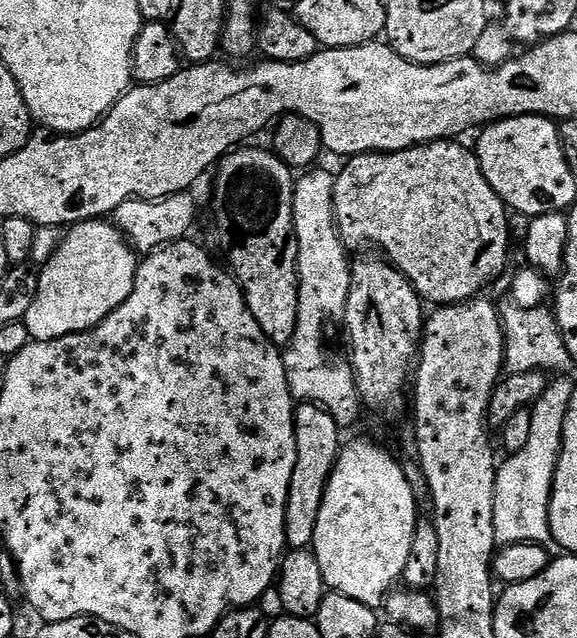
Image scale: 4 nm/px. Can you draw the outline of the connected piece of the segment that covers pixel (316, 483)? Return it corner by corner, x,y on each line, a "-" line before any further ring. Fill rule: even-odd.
300,403
295,406
296,414
296,462
294,475
288,488
288,506
284,520
284,539
289,550
307,549
314,539
314,527
318,523
318,511
322,507
328,477
342,444
341,426
321,407

